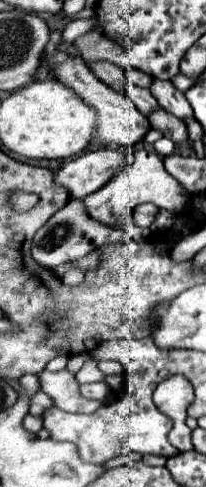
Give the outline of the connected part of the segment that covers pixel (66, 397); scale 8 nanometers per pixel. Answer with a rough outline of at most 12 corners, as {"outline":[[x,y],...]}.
{"outline":[[39,371],[41,389],[53,405],[93,413],[101,401],[83,399],[75,375]]}

